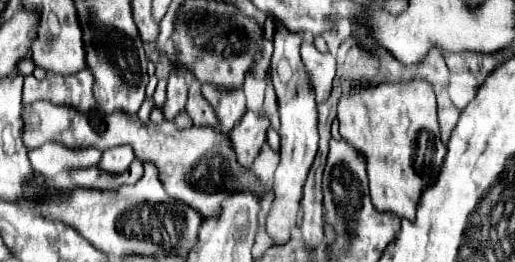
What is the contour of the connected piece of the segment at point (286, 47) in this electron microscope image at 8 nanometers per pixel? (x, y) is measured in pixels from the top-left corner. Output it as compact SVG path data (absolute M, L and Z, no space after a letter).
M275 22L275 26L277 28L275 28L275 40L273 40L275 52L271 58L271 76L273 76L273 86L277 92L279 116L281 116L281 130L279 130L281 162L279 162L279 168L275 170L275 182L273 182L275 200L267 214L265 226L275 244L285 244L289 240L289 230L297 222L303 184L317 152L317 122L319 120L317 120L315 94L311 94L311 86L307 86L307 70L303 70L303 60L299 58L301 36L291 34L285 26L279 26L279 22Z

